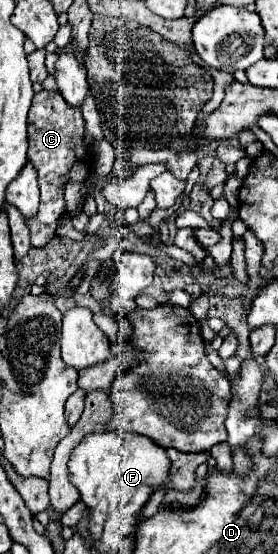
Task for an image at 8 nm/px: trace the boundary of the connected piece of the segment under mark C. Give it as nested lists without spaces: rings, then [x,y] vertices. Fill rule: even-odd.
[[[37,92],[29,110],[29,152],[27,158],[33,162],[37,174],[39,174],[39,186],[41,186],[41,206],[35,218],[27,220],[27,226],[31,230],[31,244],[33,246],[45,246],[53,236],[57,228],[57,220],[61,214],[65,214],[65,200],[63,200],[63,188],[67,182],[77,180],[83,182],[83,176],[89,172],[91,156],[85,154],[83,144],[83,116],[81,108],[71,108],[59,92]]]

